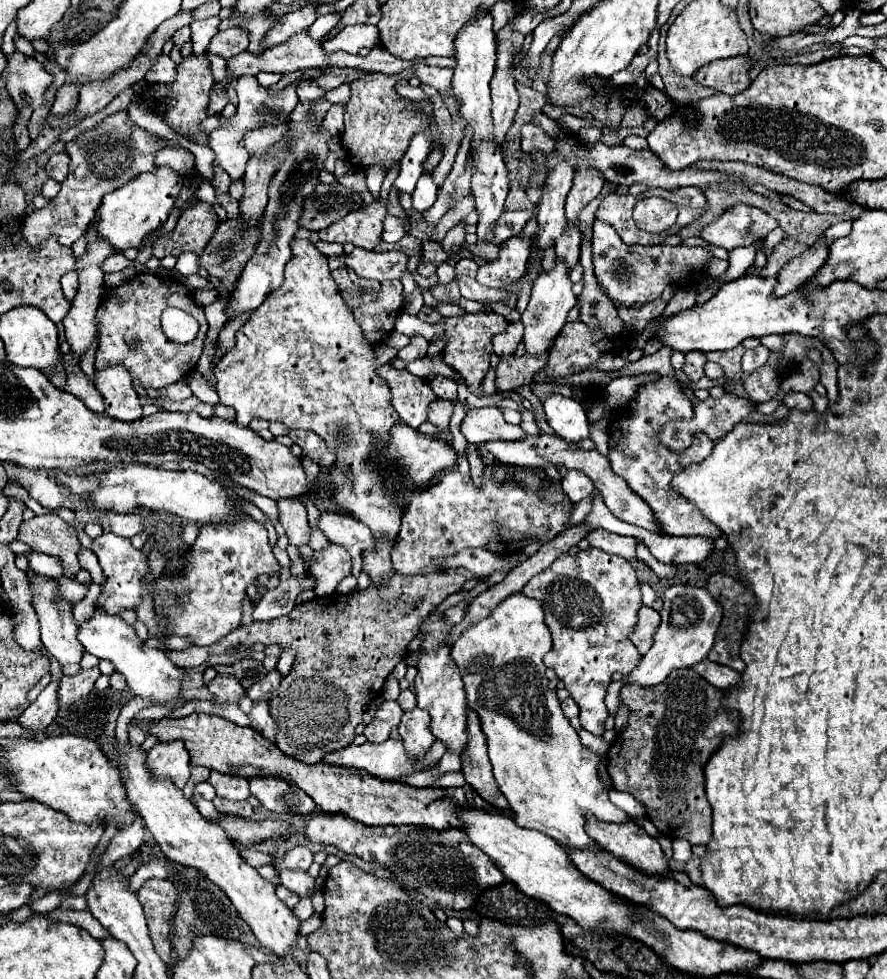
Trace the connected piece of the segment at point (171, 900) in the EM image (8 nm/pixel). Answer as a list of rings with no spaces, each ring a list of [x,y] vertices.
[[[150,879],[138,889],[140,903],[146,913],[150,937],[156,945],[156,953],[164,963],[172,963],[172,943],[170,943],[170,923],[176,903],[176,887],[166,879]]]

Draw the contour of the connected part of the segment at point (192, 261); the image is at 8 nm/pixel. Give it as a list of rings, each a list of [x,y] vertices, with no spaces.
[[[182,253],[182,255],[178,257],[176,271],[182,273],[184,277],[186,277],[186,275],[192,275],[192,273],[198,273],[198,269],[200,269],[198,259],[200,259],[200,257],[194,255],[194,253]]]

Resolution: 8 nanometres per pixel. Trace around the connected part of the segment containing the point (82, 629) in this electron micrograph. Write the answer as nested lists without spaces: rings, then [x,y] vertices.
[[[96,607],[90,621],[84,621],[78,627],[78,641],[84,645],[88,653],[96,655],[98,659],[112,661],[114,669],[126,677],[126,683],[132,695],[148,699],[152,701],[152,705],[170,705],[168,719],[180,719],[180,717],[174,717],[172,713],[184,707],[186,703],[186,699],[182,697],[182,691],[184,691],[182,683],[184,683],[186,671],[182,667],[176,667],[164,651],[146,647],[146,643],[136,635],[134,627],[128,625],[120,615],[108,615],[104,609]]]

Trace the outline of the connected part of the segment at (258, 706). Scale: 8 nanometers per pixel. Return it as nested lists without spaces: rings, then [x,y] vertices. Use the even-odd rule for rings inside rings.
[[[264,699],[252,703],[252,709],[250,709],[248,717],[250,717],[250,727],[252,727],[252,729],[256,729],[256,731],[258,731],[260,735],[264,735],[266,739],[274,741],[274,737],[276,737],[276,723],[274,723],[274,719],[270,717],[270,713],[268,713],[268,703],[266,703]]]

